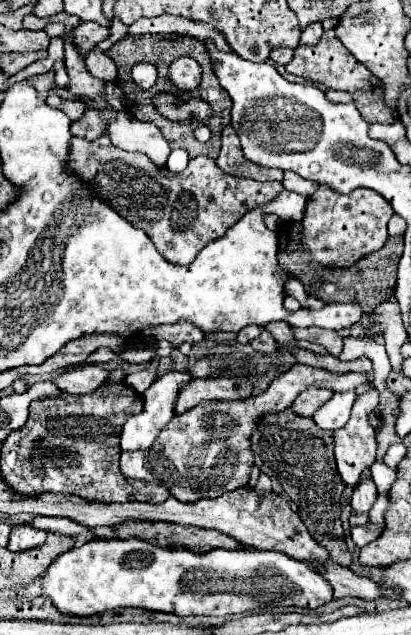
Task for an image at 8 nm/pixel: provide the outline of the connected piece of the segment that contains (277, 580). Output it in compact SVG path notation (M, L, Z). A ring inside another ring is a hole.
M92 539L88 543L84 543L82 547L74 547L66 553L62 553L60 557L56 557L52 561L52 565L48 567L48 575L44 577L44 585L42 585L44 595L48 595L52 599L52 603L62 611L62 613L72 613L72 615L80 615L80 617L88 617L94 613L102 613L108 609L120 609L120 607L140 607L140 609L150 609L150 611L162 611L162 613L176 613L180 617L186 615L234 615L234 613L248 613L248 611L266 611L266 609L274 609L274 607L300 607L300 609L318 609L320 605L328 603L334 599L332 595L332 587L330 583L312 569L312 565L306 565L304 561L296 561L290 559L284 553L272 553L272 551L254 551L254 549L212 549L208 553L194 553L190 549L184 547L160 547L160 545L152 545L148 541L142 539Z

